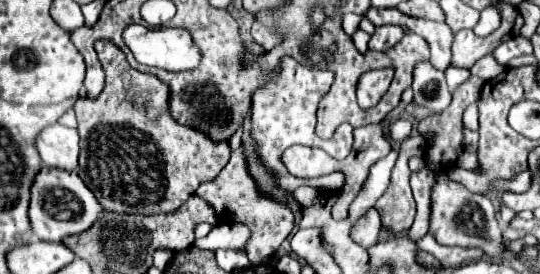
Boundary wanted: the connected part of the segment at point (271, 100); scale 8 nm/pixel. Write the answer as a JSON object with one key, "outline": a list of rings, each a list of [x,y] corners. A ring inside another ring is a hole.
{"outline":[[[283,58],[281,68],[279,68],[279,78],[267,82],[265,86],[261,86],[253,94],[253,114],[251,114],[253,128],[251,128],[251,136],[257,142],[259,160],[273,174],[277,188],[283,188],[287,192],[293,192],[299,186],[313,186],[313,188],[319,188],[321,192],[327,192],[327,190],[337,192],[337,190],[343,188],[343,184],[345,184],[343,172],[331,172],[331,174],[319,176],[319,178],[297,178],[297,176],[291,176],[287,172],[287,168],[283,166],[283,162],[281,162],[283,150],[293,146],[293,144],[323,148],[329,156],[333,156],[337,160],[343,160],[343,158],[349,156],[349,152],[353,148],[353,128],[351,126],[343,126],[343,130],[339,130],[339,140],[321,140],[315,134],[317,104],[327,94],[327,88],[331,86],[333,80],[334,74],[329,70],[301,66],[293,58]]]}

